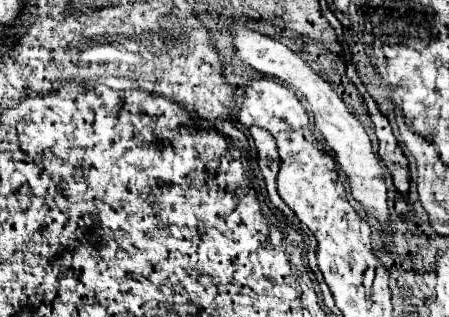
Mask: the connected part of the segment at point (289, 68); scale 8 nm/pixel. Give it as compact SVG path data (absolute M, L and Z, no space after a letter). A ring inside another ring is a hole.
M230 24L228 32L232 36L234 42L234 50L236 56L250 64L254 70L258 70L262 76L270 76L276 78L280 82L284 82L286 86L294 88L308 104L310 104L310 112L314 114L314 124L320 130L320 134L324 136L326 144L330 146L332 154L336 156L336 162L342 166L344 174L348 176L350 188L352 188L352 196L354 200L358 200L362 204L362 208L366 210L368 216L376 218L380 222L380 242L382 248L392 254L392 246L394 246L394 230L390 228L390 212L388 212L388 196L386 196L386 184L384 184L384 176L382 176L382 168L380 162L372 150L372 142L368 138L368 134L364 132L362 124L350 114L348 106L338 98L338 94L332 90L332 86L322 80L304 60L300 60L288 46L280 44L278 40L260 34L256 30L250 30L246 26L240 24ZM334 144L334 148L332 148ZM346 162L350 162L350 168L346 168ZM358 166L358 168L356 168Z

